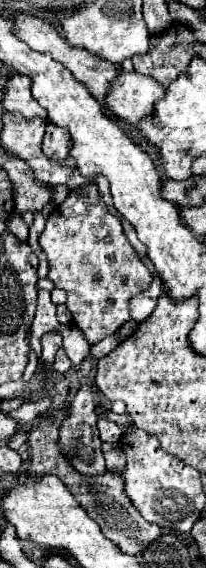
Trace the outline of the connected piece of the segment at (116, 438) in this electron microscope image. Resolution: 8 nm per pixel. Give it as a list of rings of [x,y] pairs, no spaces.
[[[101,406],[97,407],[96,414],[98,416],[98,430],[99,436],[102,442],[109,442],[109,443],[118,443],[123,435],[122,430],[111,421],[108,421],[104,414],[101,413],[103,408]]]

